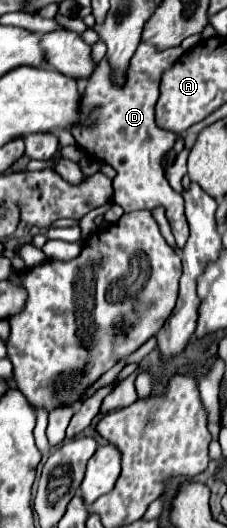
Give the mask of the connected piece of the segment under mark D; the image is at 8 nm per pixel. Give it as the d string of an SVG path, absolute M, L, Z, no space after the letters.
M141 42L135 56L131 58L123 86L115 84L109 70L109 60L105 56L99 62L97 70L93 72L93 76L89 78L89 84L81 100L83 108L97 116L95 128L71 130L77 144L93 160L107 162L117 170L117 176L113 178L113 188L115 188L113 202L119 204L125 212L151 210L152 206L163 206L179 248L183 248L189 238L189 228L183 212L183 196L171 190L161 162L163 156L175 146L177 138L181 138L181 134L161 130L155 124L155 102L159 96L159 80L163 70L167 70L181 54L183 54L181 46L159 52L153 44Z

